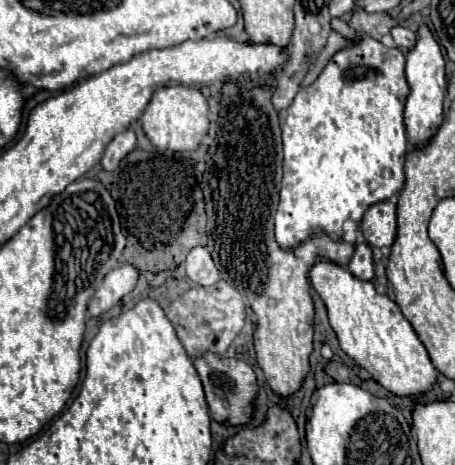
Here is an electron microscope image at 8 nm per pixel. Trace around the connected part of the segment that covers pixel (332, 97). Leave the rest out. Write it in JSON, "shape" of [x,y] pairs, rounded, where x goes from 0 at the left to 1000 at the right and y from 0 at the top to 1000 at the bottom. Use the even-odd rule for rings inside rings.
{"shape":[[[730,39],[727,58],[760,82],[791,77],[791,90],[734,116],[695,176],[646,206],[646,219],[629,237],[629,258],[615,271],[624,310],[624,378],[602,465],[602,503],[611,529],[629,542],[642,542],[659,525],[677,520],[690,503],[716,503],[730,516],[752,516],[752,482],[760,473],[791,482],[800,456],[818,439],[879,417],[888,400],[897,301],[884,245],[901,198],[888,163],[888,116],[879,108],[848,108],[840,90],[804,73],[782,73],[752,39]]]}

